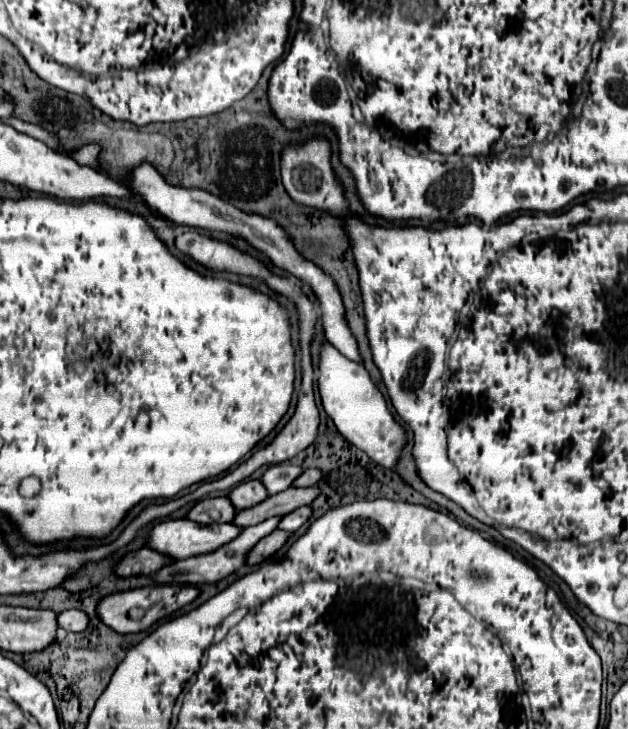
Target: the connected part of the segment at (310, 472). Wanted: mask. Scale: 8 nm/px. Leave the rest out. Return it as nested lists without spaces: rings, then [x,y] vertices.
[[[308,468],[302,476],[298,476],[296,478],[296,482],[292,484],[292,486],[300,486],[300,488],[306,488],[306,486],[316,486],[318,484],[318,480],[322,478],[322,474],[318,472],[318,468]]]

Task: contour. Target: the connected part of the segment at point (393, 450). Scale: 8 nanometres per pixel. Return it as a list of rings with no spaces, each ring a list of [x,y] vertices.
[[[326,342],[322,356],[320,356],[318,388],[320,388],[324,410],[334,420],[340,434],[350,444],[366,452],[376,464],[380,464],[382,468],[394,470],[398,466],[404,446],[408,444],[408,434],[404,426],[398,424],[392,412],[388,410],[388,404],[382,392],[370,380],[366,368],[352,360],[346,360],[332,344]]]

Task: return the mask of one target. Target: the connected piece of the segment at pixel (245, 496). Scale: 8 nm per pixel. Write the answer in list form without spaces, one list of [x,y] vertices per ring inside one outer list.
[[[248,480],[248,482],[242,482],[240,486],[236,486],[228,494],[228,498],[240,510],[240,508],[252,508],[252,506],[260,504],[262,500],[268,498],[268,492],[260,480]]]

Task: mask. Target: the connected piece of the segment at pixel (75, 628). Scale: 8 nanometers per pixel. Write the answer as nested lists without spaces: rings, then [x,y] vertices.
[[[66,610],[58,614],[58,624],[66,632],[84,632],[88,628],[88,622],[90,618],[82,610]]]

